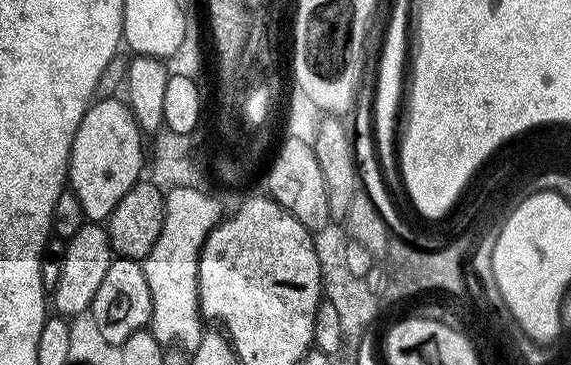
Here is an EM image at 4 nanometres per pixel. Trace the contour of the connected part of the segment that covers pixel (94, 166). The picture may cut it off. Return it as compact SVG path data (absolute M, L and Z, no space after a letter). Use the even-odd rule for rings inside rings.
M117 97L104 98L95 101L86 109L86 115L80 120L80 128L72 140L68 186L73 190L76 200L80 200L80 208L84 208L84 216L91 223L105 223L116 206L120 204L121 198L143 177L142 138L144 138L144 132L139 129L138 122L135 121L134 114L125 101Z

